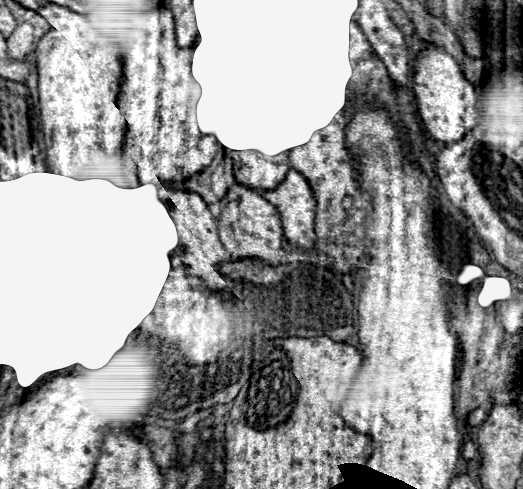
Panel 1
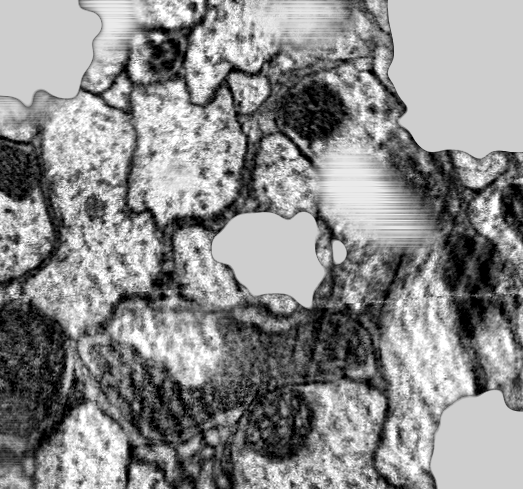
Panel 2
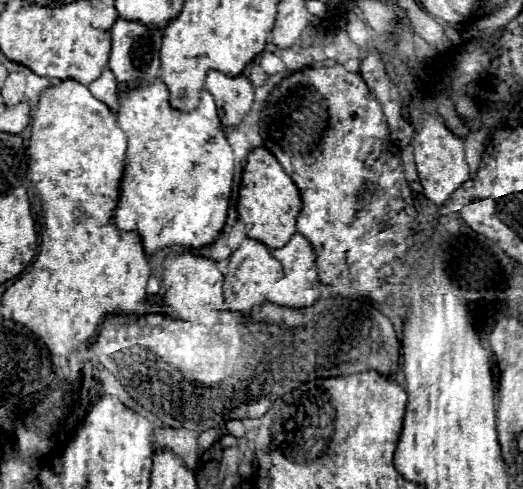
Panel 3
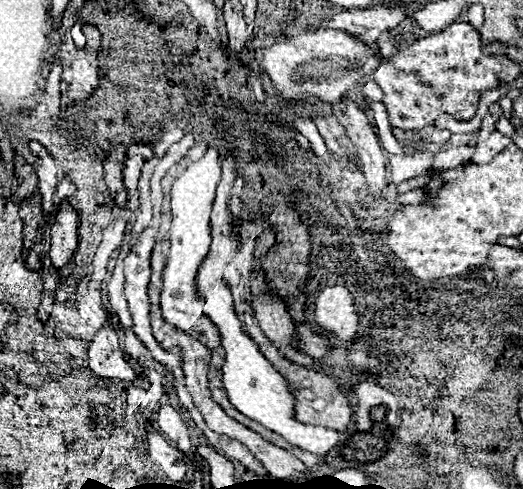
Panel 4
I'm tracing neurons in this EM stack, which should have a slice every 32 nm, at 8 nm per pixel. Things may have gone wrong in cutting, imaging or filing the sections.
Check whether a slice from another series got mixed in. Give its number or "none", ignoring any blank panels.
4

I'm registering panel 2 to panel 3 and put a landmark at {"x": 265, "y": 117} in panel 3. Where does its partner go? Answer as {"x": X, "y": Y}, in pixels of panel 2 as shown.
{"x": 280, "y": 109}

